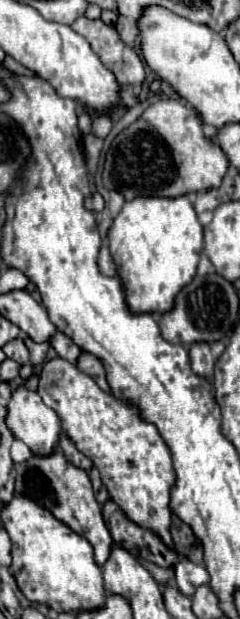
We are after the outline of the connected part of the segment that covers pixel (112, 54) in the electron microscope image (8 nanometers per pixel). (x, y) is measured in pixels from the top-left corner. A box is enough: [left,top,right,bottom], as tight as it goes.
[73,16,145,86]

